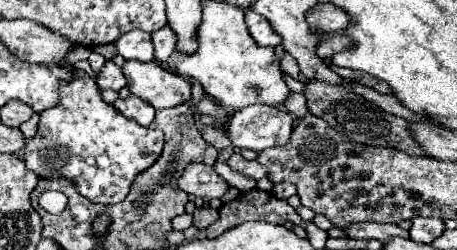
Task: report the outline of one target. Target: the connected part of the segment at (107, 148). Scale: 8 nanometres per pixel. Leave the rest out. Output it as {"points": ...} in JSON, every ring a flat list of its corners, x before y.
{"points":[[70,69,70,73,70,81,60,81,58,105,40,113,38,131,24,147,26,167,44,179,70,177,94,203,118,203,130,191,134,177,160,157,164,135,160,129,140,127,104,103,96,81,84,71]]}

